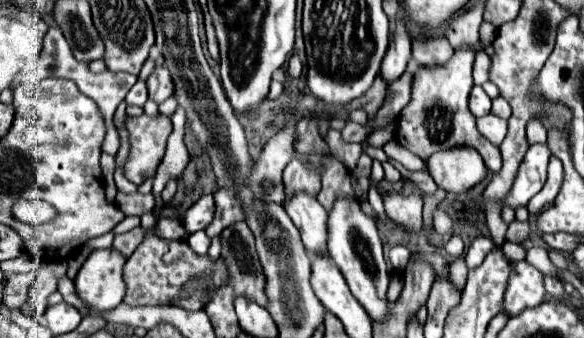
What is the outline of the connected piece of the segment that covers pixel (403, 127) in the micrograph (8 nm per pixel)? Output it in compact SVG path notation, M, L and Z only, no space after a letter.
M483 44L479 48L461 46L453 52L451 60L445 62L443 66L435 66L435 68L419 66L415 70L413 98L399 114L397 136L399 136L399 142L415 156L419 156L423 162L427 162L431 154L449 146L473 146L483 156L487 168L493 174L497 174L501 170L501 152L497 146L493 146L489 140L485 140L479 134L479 130L475 128L475 116L467 106L467 98L473 88L471 68L473 68L475 54L479 50L483 50Z

